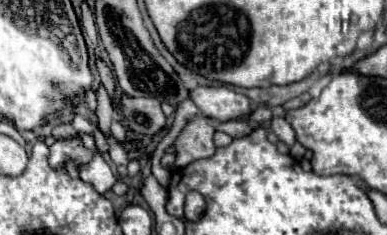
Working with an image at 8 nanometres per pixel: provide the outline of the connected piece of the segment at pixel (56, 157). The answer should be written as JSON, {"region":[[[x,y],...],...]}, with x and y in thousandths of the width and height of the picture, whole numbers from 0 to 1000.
{"region":[[[147,596],[137,621],[132,621],[132,664],[127,664],[127,689],[132,706],[158,706],[173,672],[189,672],[199,698],[214,698],[214,689],[230,689],[240,672],[240,647],[225,638],[209,596]]]}

